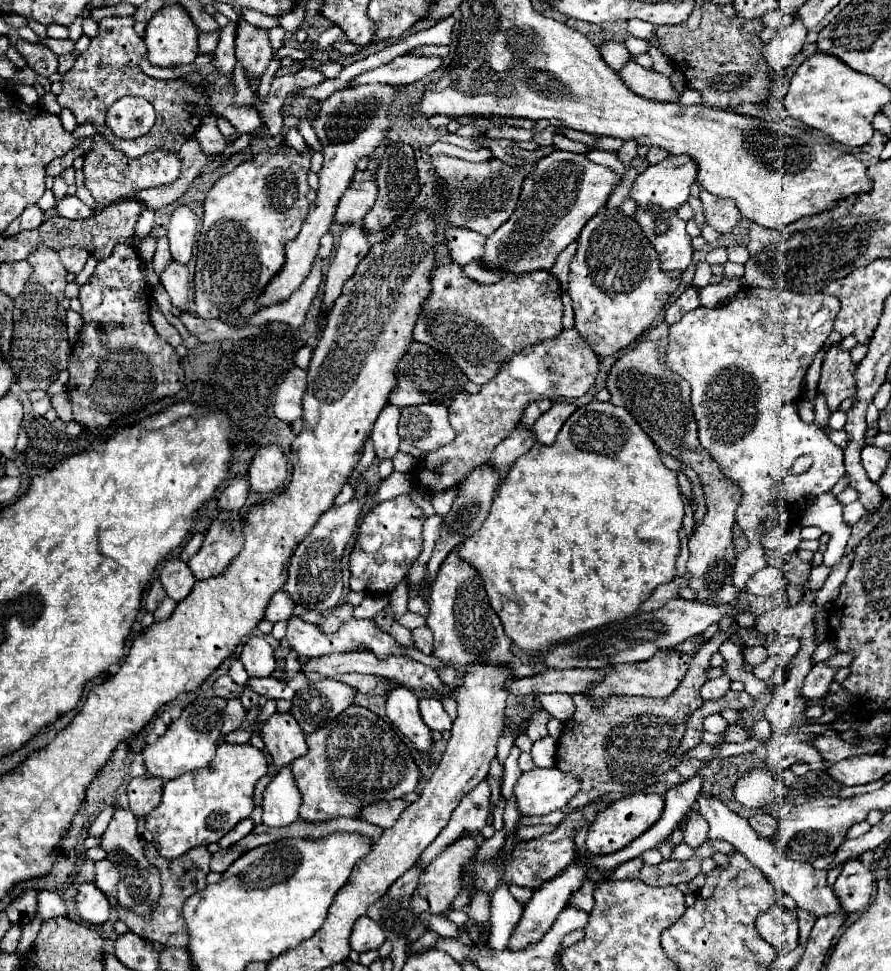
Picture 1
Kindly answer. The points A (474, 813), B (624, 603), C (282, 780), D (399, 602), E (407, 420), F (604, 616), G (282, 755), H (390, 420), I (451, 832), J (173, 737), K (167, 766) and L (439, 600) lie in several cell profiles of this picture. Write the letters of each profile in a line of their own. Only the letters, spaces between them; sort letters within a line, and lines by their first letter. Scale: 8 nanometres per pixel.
A I
B F
C
D
E
G
H
J K
L

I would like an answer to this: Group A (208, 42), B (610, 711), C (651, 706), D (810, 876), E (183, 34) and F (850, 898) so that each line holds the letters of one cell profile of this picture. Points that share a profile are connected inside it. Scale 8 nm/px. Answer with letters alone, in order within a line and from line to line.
A
B C
D
E
F

